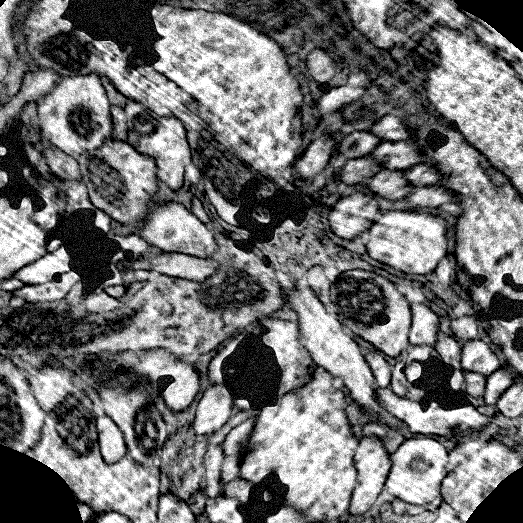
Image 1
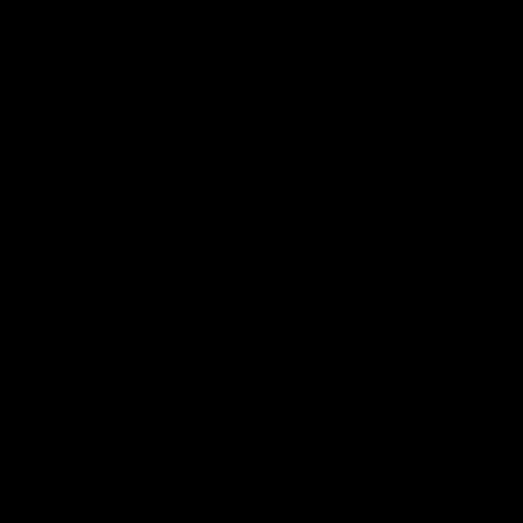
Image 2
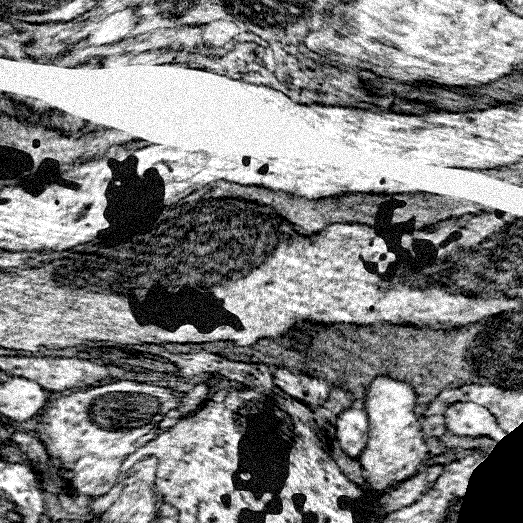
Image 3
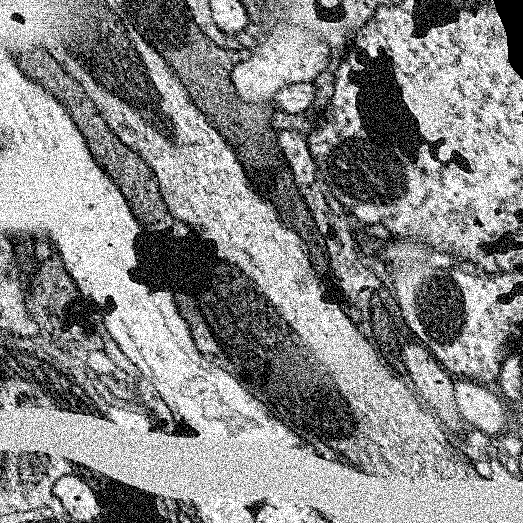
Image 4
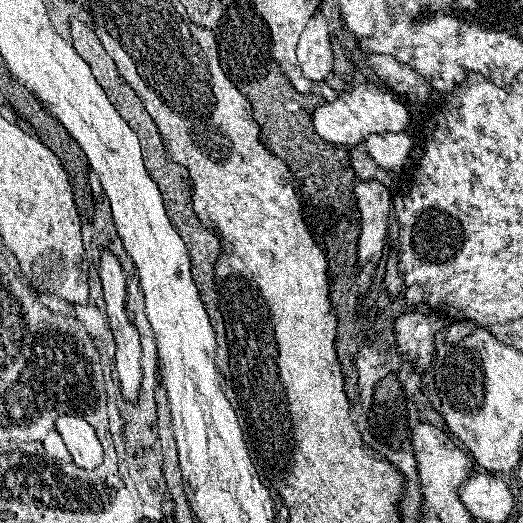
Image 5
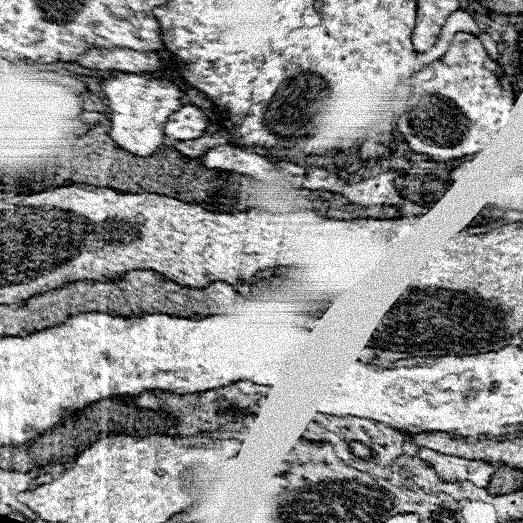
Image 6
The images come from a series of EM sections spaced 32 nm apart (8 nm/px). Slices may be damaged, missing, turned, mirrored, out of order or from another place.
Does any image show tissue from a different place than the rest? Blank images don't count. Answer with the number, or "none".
1

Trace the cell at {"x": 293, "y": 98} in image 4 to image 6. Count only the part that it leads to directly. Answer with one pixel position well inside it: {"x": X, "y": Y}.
{"x": 187, "y": 124}

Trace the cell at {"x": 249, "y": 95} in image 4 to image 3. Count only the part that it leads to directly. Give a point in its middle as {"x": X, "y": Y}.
{"x": 392, "y": 450}

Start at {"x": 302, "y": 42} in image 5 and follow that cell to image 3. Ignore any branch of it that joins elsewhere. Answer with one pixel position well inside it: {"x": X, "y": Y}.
{"x": 468, "y": 419}

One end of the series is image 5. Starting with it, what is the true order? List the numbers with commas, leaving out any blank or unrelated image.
5, 6, 3, 4

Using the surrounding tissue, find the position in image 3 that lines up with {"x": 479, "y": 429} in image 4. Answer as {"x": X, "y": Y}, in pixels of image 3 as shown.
{"x": 0, "y": 383}

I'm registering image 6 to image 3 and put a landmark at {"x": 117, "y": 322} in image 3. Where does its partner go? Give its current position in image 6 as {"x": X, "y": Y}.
{"x": 462, "y": 257}

